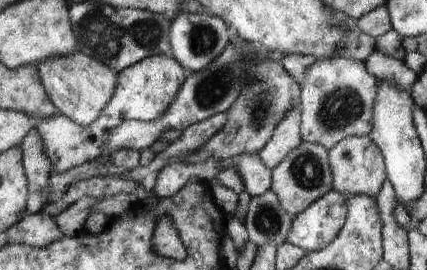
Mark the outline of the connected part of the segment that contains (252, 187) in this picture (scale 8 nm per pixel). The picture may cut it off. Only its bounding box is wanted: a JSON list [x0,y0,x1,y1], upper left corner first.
[220,154,273,197]

